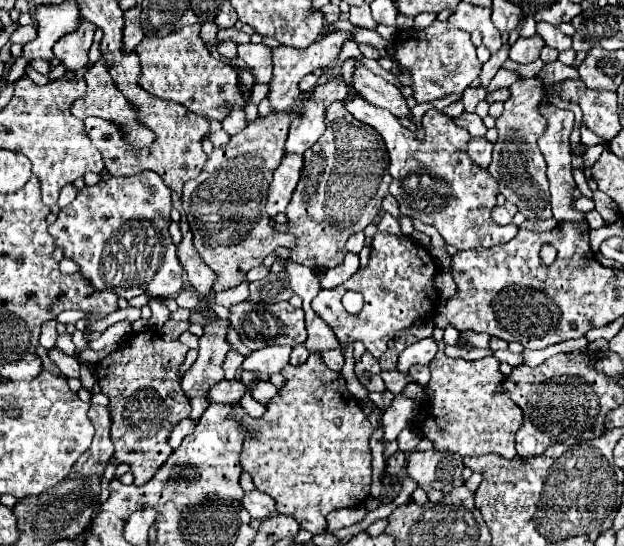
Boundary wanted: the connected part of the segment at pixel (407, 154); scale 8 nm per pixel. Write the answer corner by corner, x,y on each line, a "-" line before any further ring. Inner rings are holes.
360,94
346,100
344,106
354,118
370,124
382,134
390,154
390,174
394,178
390,184
390,194
398,200
402,214
432,224
440,236
458,250
470,250
476,246
488,248
510,242
516,236
518,226
500,226
492,220
490,212
496,206
498,184
488,170
474,166
466,152
466,130
456,126
452,118
436,108
430,108
422,118
426,138
424,142
418,142
416,134
404,128
390,110
370,106
370,102
366,102

